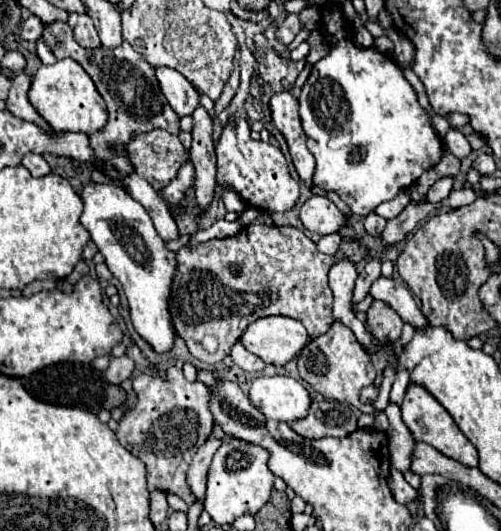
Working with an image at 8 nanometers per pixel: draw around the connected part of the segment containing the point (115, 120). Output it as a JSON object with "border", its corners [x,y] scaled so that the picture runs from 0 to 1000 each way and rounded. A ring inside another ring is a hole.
{"border":[[[114,41],[110,45],[90,45],[90,60],[86,60],[86,72],[90,72],[94,87],[102,90],[102,98],[110,102],[110,109],[114,113],[130,109],[130,102],[138,94],[138,109],[154,113],[166,124],[166,132],[182,143],[182,151],[194,162],[194,173],[202,177],[202,185],[214,196],[218,226],[214,226],[210,241],[202,241],[198,249],[178,256],[178,267],[186,275],[186,282],[194,282],[194,298],[222,305],[242,328],[265,324],[265,313],[257,313],[257,301],[242,298],[242,294],[230,294],[222,286],[218,271],[261,267],[265,252],[297,249],[305,241],[329,241],[341,252],[357,252],[357,218],[341,207],[341,200],[329,192],[325,177],[317,173],[317,154],[309,147],[305,124],[297,124],[289,117],[289,109],[281,109],[281,102],[273,102],[257,87],[257,79],[250,79],[250,75],[230,90],[206,90],[206,87],[198,87],[198,90],[166,90],[166,87],[158,87],[150,79],[146,56],[138,53],[134,41],[122,41],[122,60],[134,72],[130,94],[122,94],[122,90],[114,90],[106,83],[106,72],[102,72],[102,60],[110,60],[110,56],[118,56]],[[317,181],[321,181],[321,188],[317,188]]]}

